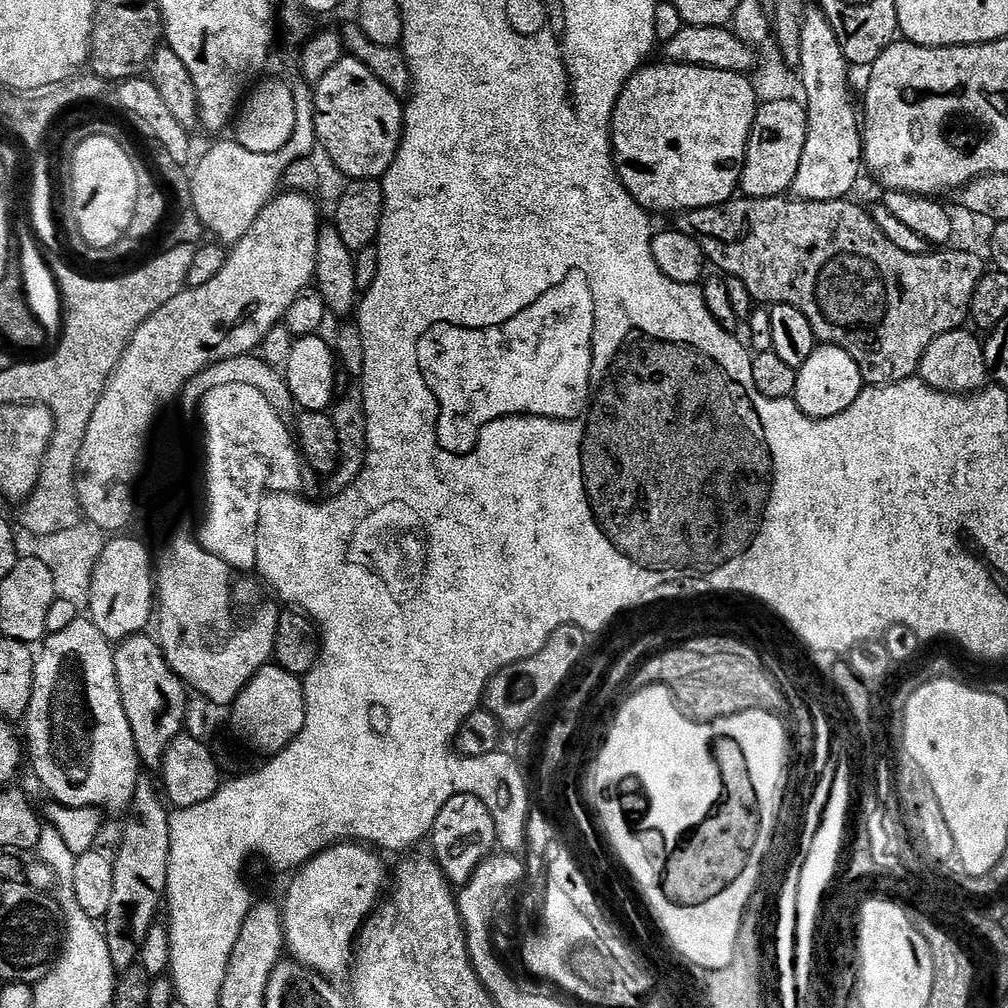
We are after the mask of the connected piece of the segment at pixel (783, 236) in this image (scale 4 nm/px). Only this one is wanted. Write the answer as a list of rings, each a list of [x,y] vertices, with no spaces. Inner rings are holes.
[[[767,196],[761,200],[751,198],[733,198],[715,213],[716,216],[716,264],[721,273],[729,277],[736,277],[745,283],[746,290],[752,295],[757,305],[785,304],[797,307],[809,319],[817,341],[821,345],[840,347],[850,354],[858,364],[861,378],[865,385],[879,386],[881,384],[897,384],[903,380],[911,380],[921,371],[925,363],[925,356],[930,344],[940,335],[948,331],[963,329],[969,319],[971,299],[974,298],[975,287],[986,273],[986,264],[980,261],[981,257],[970,252],[955,252],[953,250],[932,250],[927,255],[908,254],[901,245],[891,240],[878,225],[872,221],[872,216],[864,208],[851,204],[851,199],[843,200],[798,200],[784,196]]]

